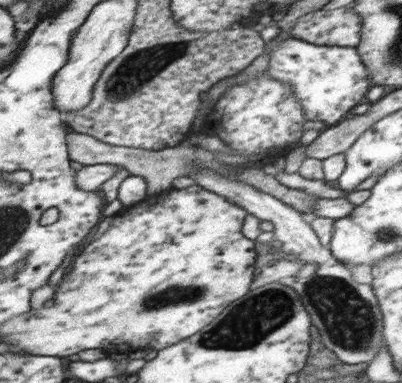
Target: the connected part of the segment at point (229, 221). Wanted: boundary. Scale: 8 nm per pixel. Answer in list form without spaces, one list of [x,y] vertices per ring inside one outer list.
[[[191,186],[180,190],[171,189],[166,193],[148,195],[148,199],[144,200],[144,207],[138,213],[136,213],[136,207],[132,206],[122,210],[114,217],[110,228],[102,234],[100,239],[96,239],[96,241],[92,241],[87,247],[84,247],[82,253],[77,254],[76,261],[72,261],[70,275],[64,277],[64,281],[60,283],[60,287],[58,287],[58,291],[56,291],[52,303],[50,303],[52,307],[48,307],[56,313],[56,329],[54,329],[54,333],[50,333],[50,339],[38,339],[36,355],[68,357],[86,349],[104,349],[104,339],[106,339],[106,351],[110,353],[123,353],[144,349],[144,347],[160,350],[188,339],[195,334],[197,335],[205,325],[214,321],[227,305],[241,299],[250,292],[250,284],[257,275],[257,268],[254,266],[256,265],[257,253],[255,252],[255,241],[244,237],[241,232],[244,219],[248,215],[248,212],[242,207],[238,207],[235,203],[228,201],[217,193],[203,190],[199,186]]]

